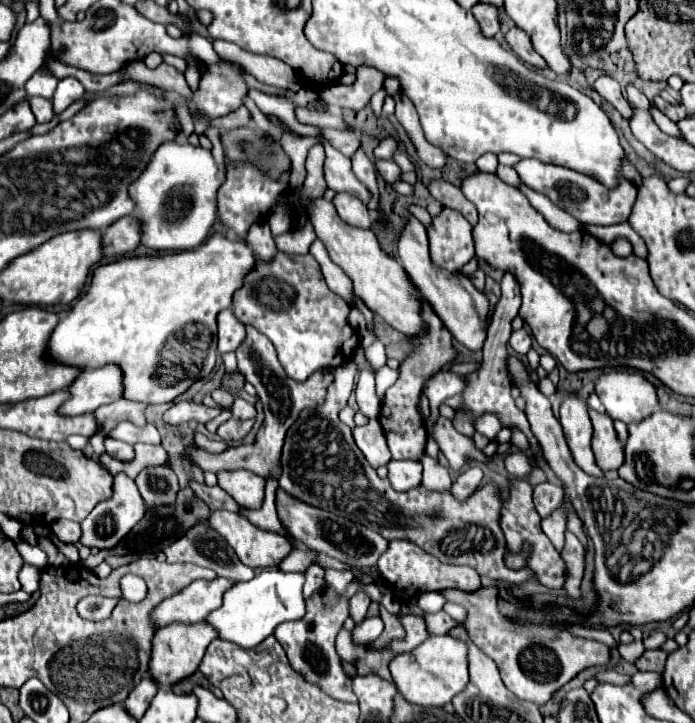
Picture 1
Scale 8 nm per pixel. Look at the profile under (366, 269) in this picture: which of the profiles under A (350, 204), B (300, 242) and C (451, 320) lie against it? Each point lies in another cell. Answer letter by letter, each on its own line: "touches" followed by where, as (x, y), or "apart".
A: touches (344, 221)
B: touches (312, 228)
C: touches (407, 274)

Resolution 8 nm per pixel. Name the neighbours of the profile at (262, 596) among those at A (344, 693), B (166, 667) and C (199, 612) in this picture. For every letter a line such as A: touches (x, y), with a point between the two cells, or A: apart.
A: touches (293, 620)
B: touches (212, 626)
C: touches (221, 601)

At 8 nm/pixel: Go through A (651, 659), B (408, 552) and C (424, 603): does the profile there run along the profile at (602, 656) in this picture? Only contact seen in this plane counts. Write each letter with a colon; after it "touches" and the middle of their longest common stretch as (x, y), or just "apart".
A: apart
B: touches (461, 589)
C: touches (432, 612)

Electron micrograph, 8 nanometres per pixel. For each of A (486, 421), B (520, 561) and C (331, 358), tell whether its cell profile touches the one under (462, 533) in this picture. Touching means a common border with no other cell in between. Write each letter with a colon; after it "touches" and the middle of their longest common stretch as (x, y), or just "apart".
A: apart
B: touches (504, 561)
C: touches (342, 364)

